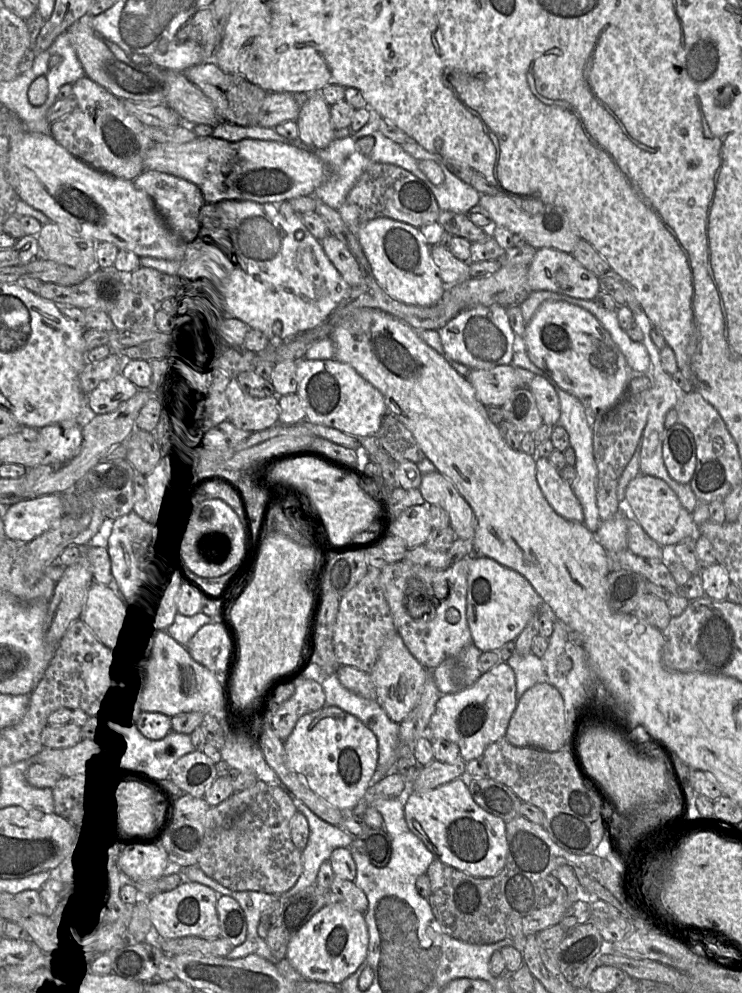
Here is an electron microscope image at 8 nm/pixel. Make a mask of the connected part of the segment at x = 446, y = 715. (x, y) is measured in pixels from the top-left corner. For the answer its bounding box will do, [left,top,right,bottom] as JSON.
[427,663,517,763]

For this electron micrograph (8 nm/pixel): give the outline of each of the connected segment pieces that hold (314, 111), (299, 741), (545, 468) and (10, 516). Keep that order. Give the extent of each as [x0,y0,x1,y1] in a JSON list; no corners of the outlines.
[[296,93,335,149],[284,705,378,812],[536,458,583,523],[2,495,64,544]]

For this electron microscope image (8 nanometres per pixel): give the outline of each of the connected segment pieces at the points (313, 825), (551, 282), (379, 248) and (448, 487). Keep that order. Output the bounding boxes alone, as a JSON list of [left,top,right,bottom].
[[279,791,352,900],[528,248,600,300],[358,217,447,307],[419,471,475,540]]

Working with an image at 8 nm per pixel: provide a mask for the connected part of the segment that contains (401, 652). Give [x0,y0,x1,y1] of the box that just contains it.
[369,633,427,724]

